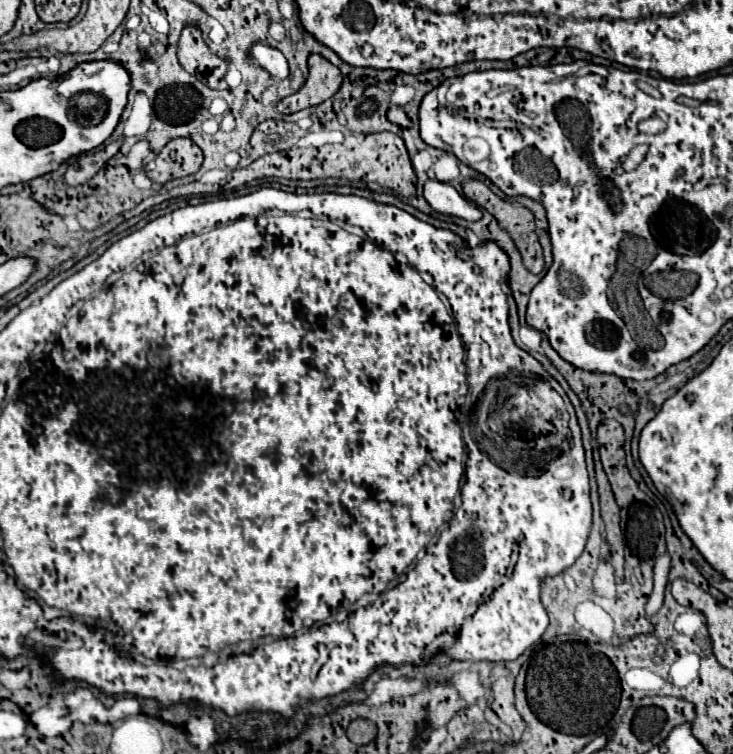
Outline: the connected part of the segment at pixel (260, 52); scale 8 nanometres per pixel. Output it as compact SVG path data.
M256 43L252 47L252 59L256 65L264 67L274 79L286 79L288 77L288 63L278 49L268 47L266 43Z

